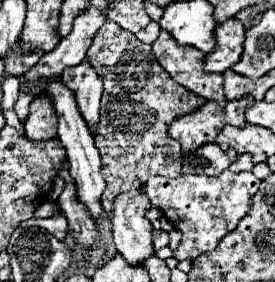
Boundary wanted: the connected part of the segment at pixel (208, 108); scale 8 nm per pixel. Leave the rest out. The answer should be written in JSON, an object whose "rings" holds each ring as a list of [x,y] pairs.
{"rings":[[[247,96],[227,102],[225,106],[217,106],[215,102],[205,102],[191,114],[175,118],[169,126],[169,136],[183,146],[183,152],[193,152],[195,148],[199,148],[199,144],[215,142],[215,136],[219,134],[219,128],[223,128],[223,124],[233,124],[233,126],[245,124],[243,114],[249,102],[251,98]]]}

